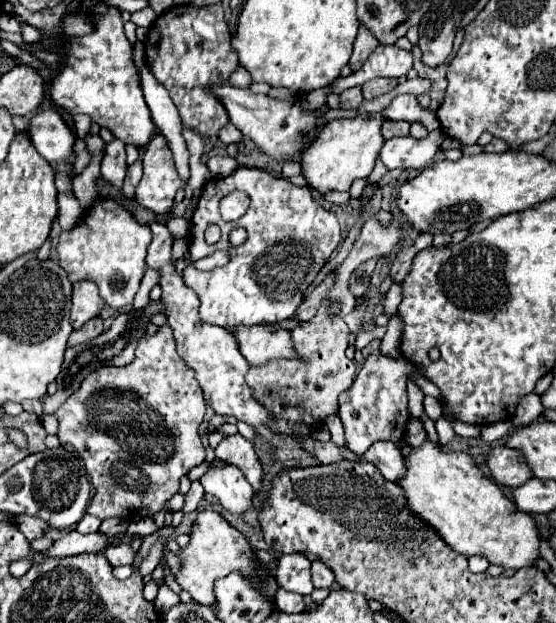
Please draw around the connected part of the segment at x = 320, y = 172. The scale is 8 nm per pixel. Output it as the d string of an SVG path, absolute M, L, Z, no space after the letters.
M368 113L354 119L336 119L326 123L310 141L310 147L300 155L300 167L308 187L324 195L328 191L348 191L354 179L366 179L372 173L384 143L380 135L382 121L384 117L380 113Z

